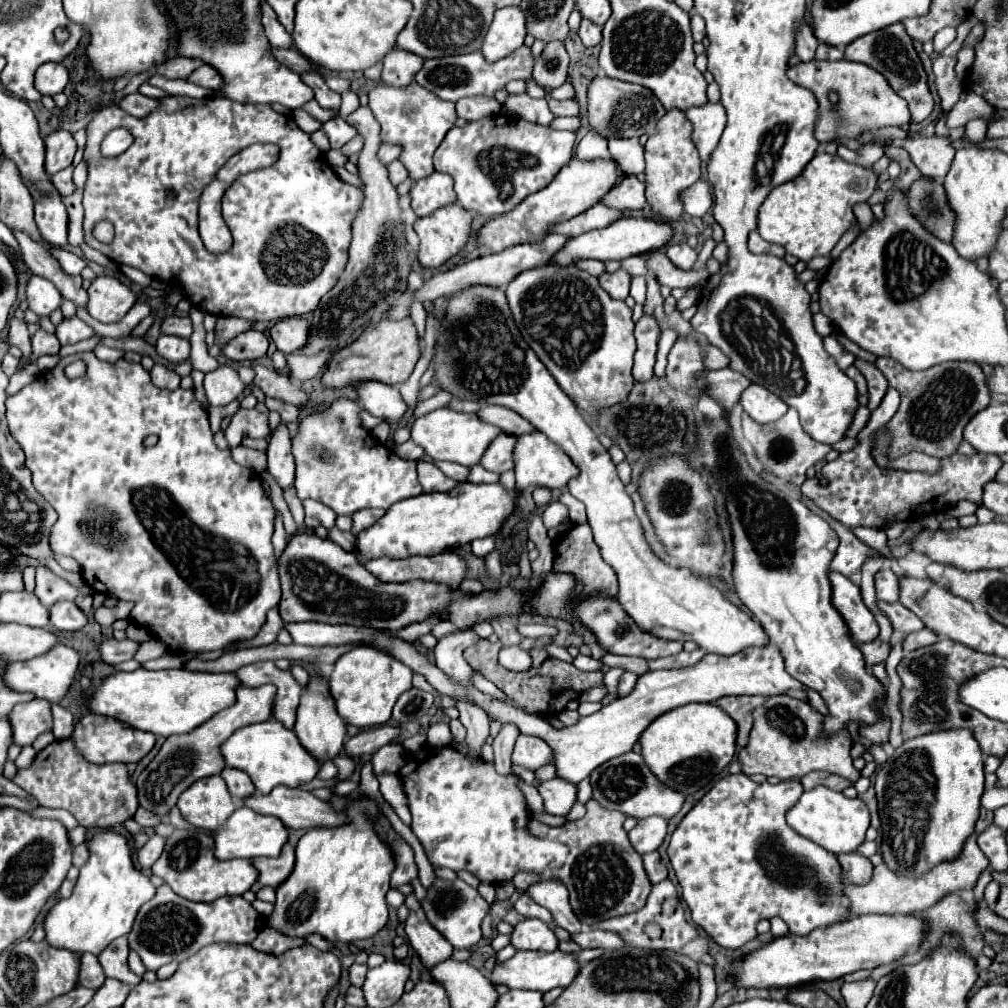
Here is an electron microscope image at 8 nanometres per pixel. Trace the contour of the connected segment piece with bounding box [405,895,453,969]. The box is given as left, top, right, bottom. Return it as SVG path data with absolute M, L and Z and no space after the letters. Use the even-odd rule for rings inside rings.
M409 895L405 899L405 905L409 907L409 917L405 921L405 933L407 933L411 947L419 955L421 963L425 965L425 969L433 969L441 961L447 961L453 953L453 945L449 945L449 941L445 941L445 937L441 937L441 933L433 929L421 905L417 903L415 895Z

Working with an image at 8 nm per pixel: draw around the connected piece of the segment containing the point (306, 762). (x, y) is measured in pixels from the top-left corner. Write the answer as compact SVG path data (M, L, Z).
M269 719L265 723L253 723L237 729L221 747L221 753L225 755L225 761L229 767L243 769L255 789L259 793L269 793L275 785L289 785L289 787L301 787L317 777L321 763L311 757L299 743L295 731L285 729L279 721Z

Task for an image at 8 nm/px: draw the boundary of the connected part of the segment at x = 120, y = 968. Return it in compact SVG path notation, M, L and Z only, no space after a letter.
M117 937L109 947L105 947L99 953L99 963L105 971L107 977L119 979L127 985L137 985L141 979L129 971L127 967L127 955L129 955L129 947L127 947L127 939L125 937Z

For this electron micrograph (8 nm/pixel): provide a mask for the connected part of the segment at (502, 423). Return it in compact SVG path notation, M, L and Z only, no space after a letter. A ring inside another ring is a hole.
M489 405L489 407L481 409L477 415L483 421L489 421L491 425L497 425L503 433L509 433L509 435L527 435L527 433L537 431L519 413L515 413L515 411L507 409L507 407L501 407L501 405Z

